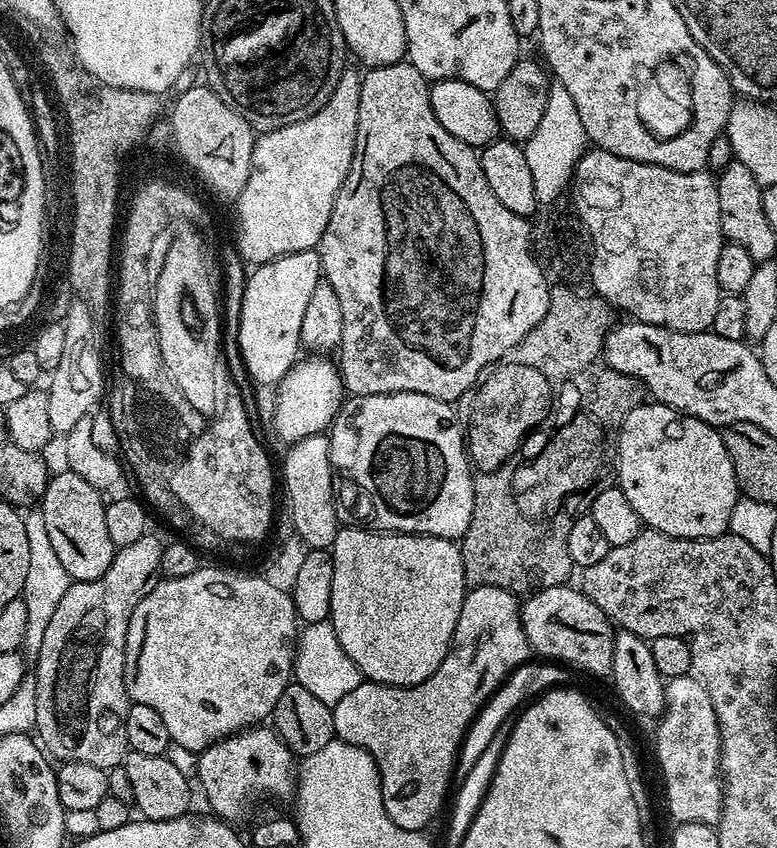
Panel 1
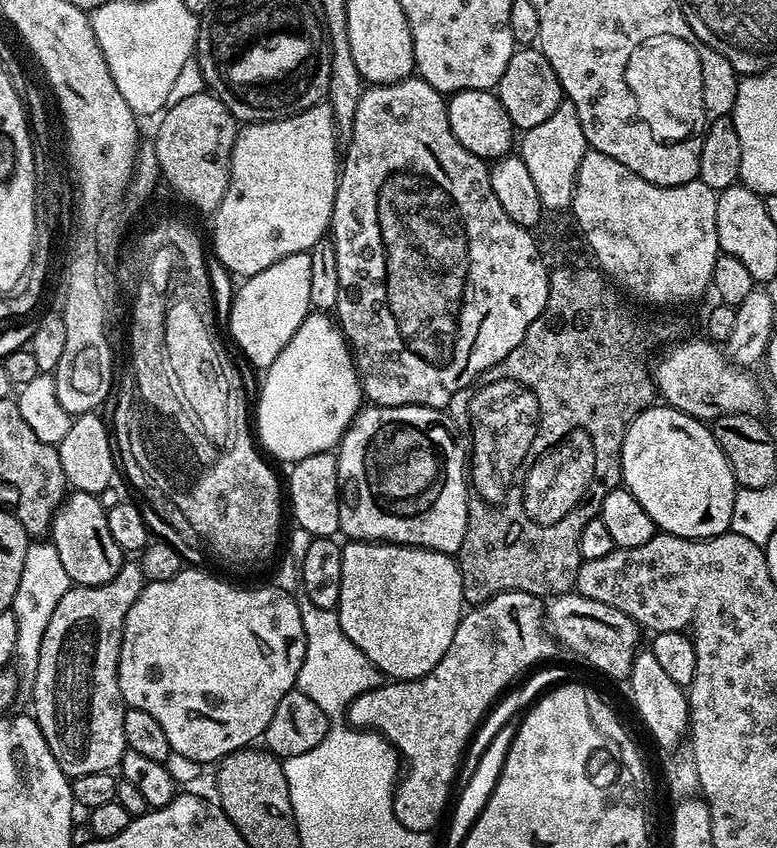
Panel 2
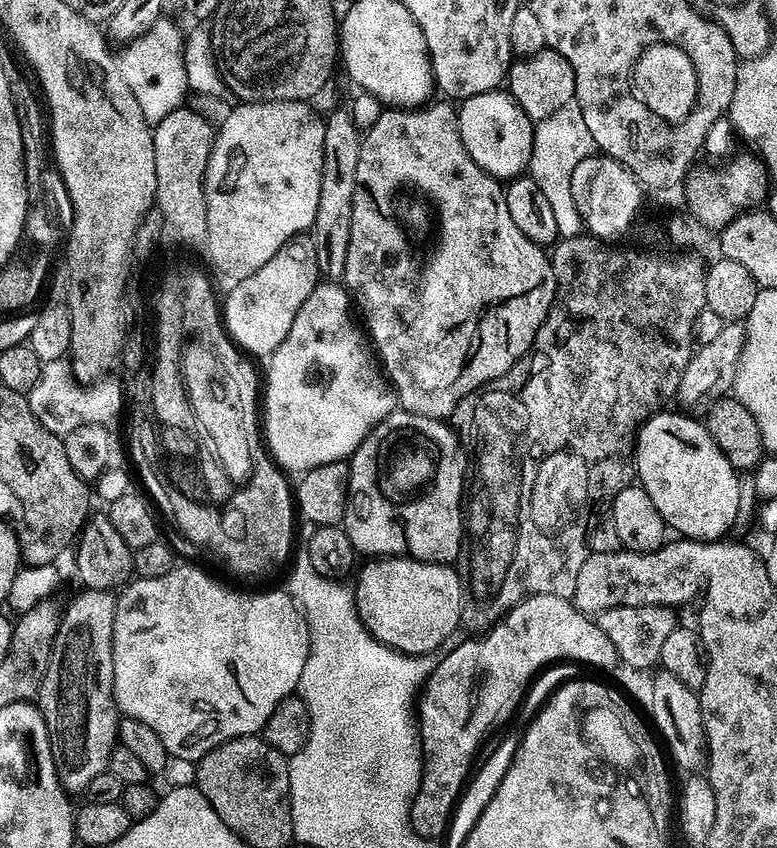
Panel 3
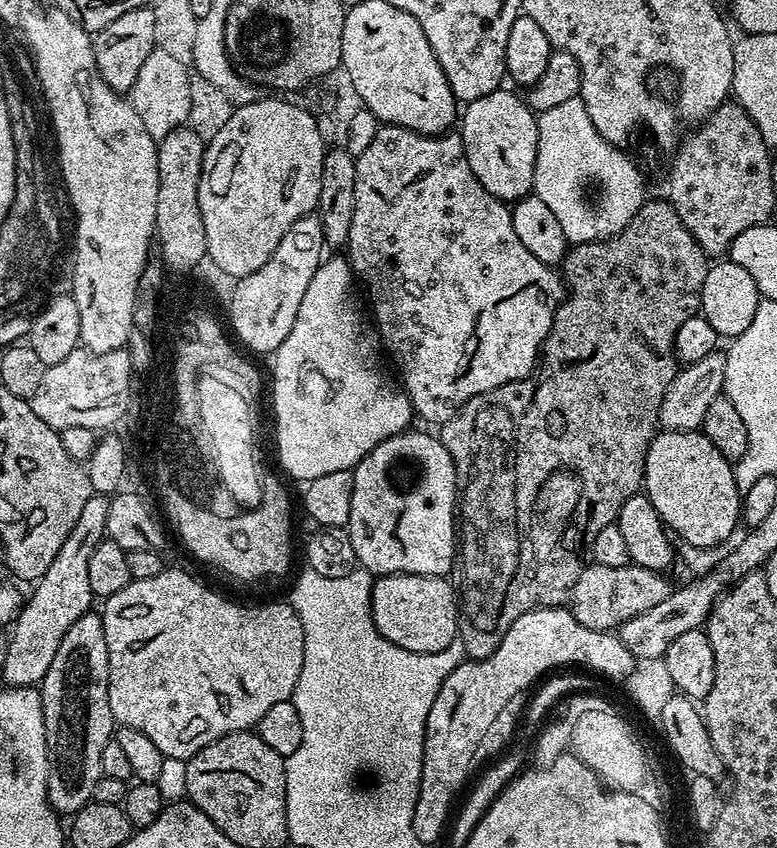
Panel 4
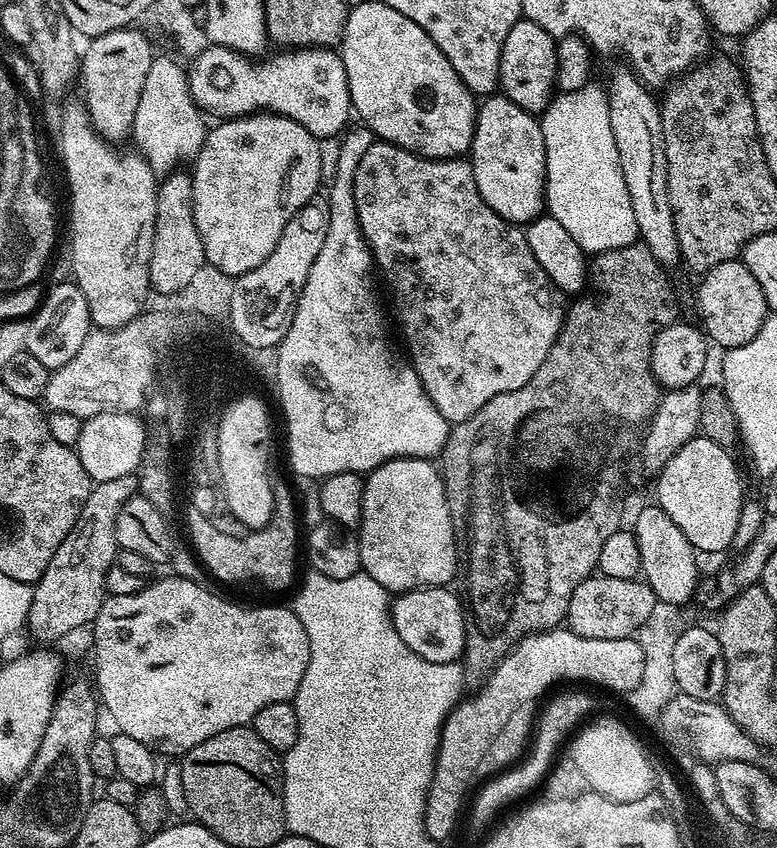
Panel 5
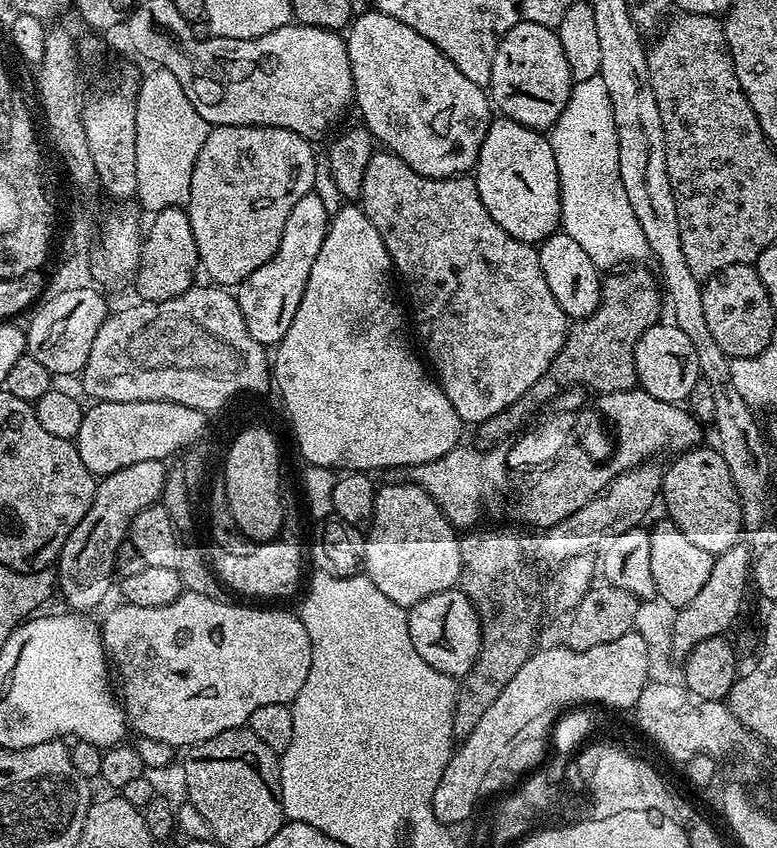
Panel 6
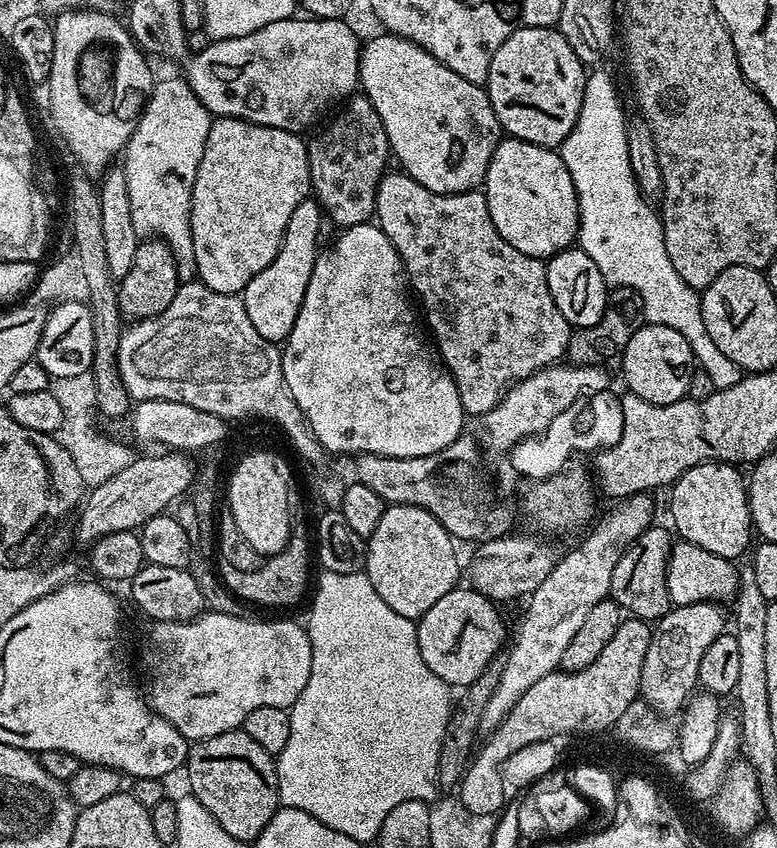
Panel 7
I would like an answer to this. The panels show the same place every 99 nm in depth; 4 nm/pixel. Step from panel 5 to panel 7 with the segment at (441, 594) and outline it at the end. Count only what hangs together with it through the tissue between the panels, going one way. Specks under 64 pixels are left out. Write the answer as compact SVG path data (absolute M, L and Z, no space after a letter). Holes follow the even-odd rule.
M457 586L450 590L450 594L442 594L442 598L420 616L416 633L422 662L426 662L426 666L453 689L467 688L489 668L496 655L501 655L506 636L504 640L504 620L496 608L499 607L493 601L471 586Z

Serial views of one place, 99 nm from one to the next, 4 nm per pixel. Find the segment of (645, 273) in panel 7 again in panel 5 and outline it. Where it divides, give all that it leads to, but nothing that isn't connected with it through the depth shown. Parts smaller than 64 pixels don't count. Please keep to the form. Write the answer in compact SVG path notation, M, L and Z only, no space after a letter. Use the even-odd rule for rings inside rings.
M590 82L579 90L560 92L539 117L542 138L546 142L546 178L544 179L544 199L547 215L558 218L562 227L570 233L570 238L578 242L585 254L595 254L606 250L618 250L627 244L635 244L638 235L630 196L627 194L622 168L619 165L618 149L614 133L610 128L610 106L608 94L596 82Z

